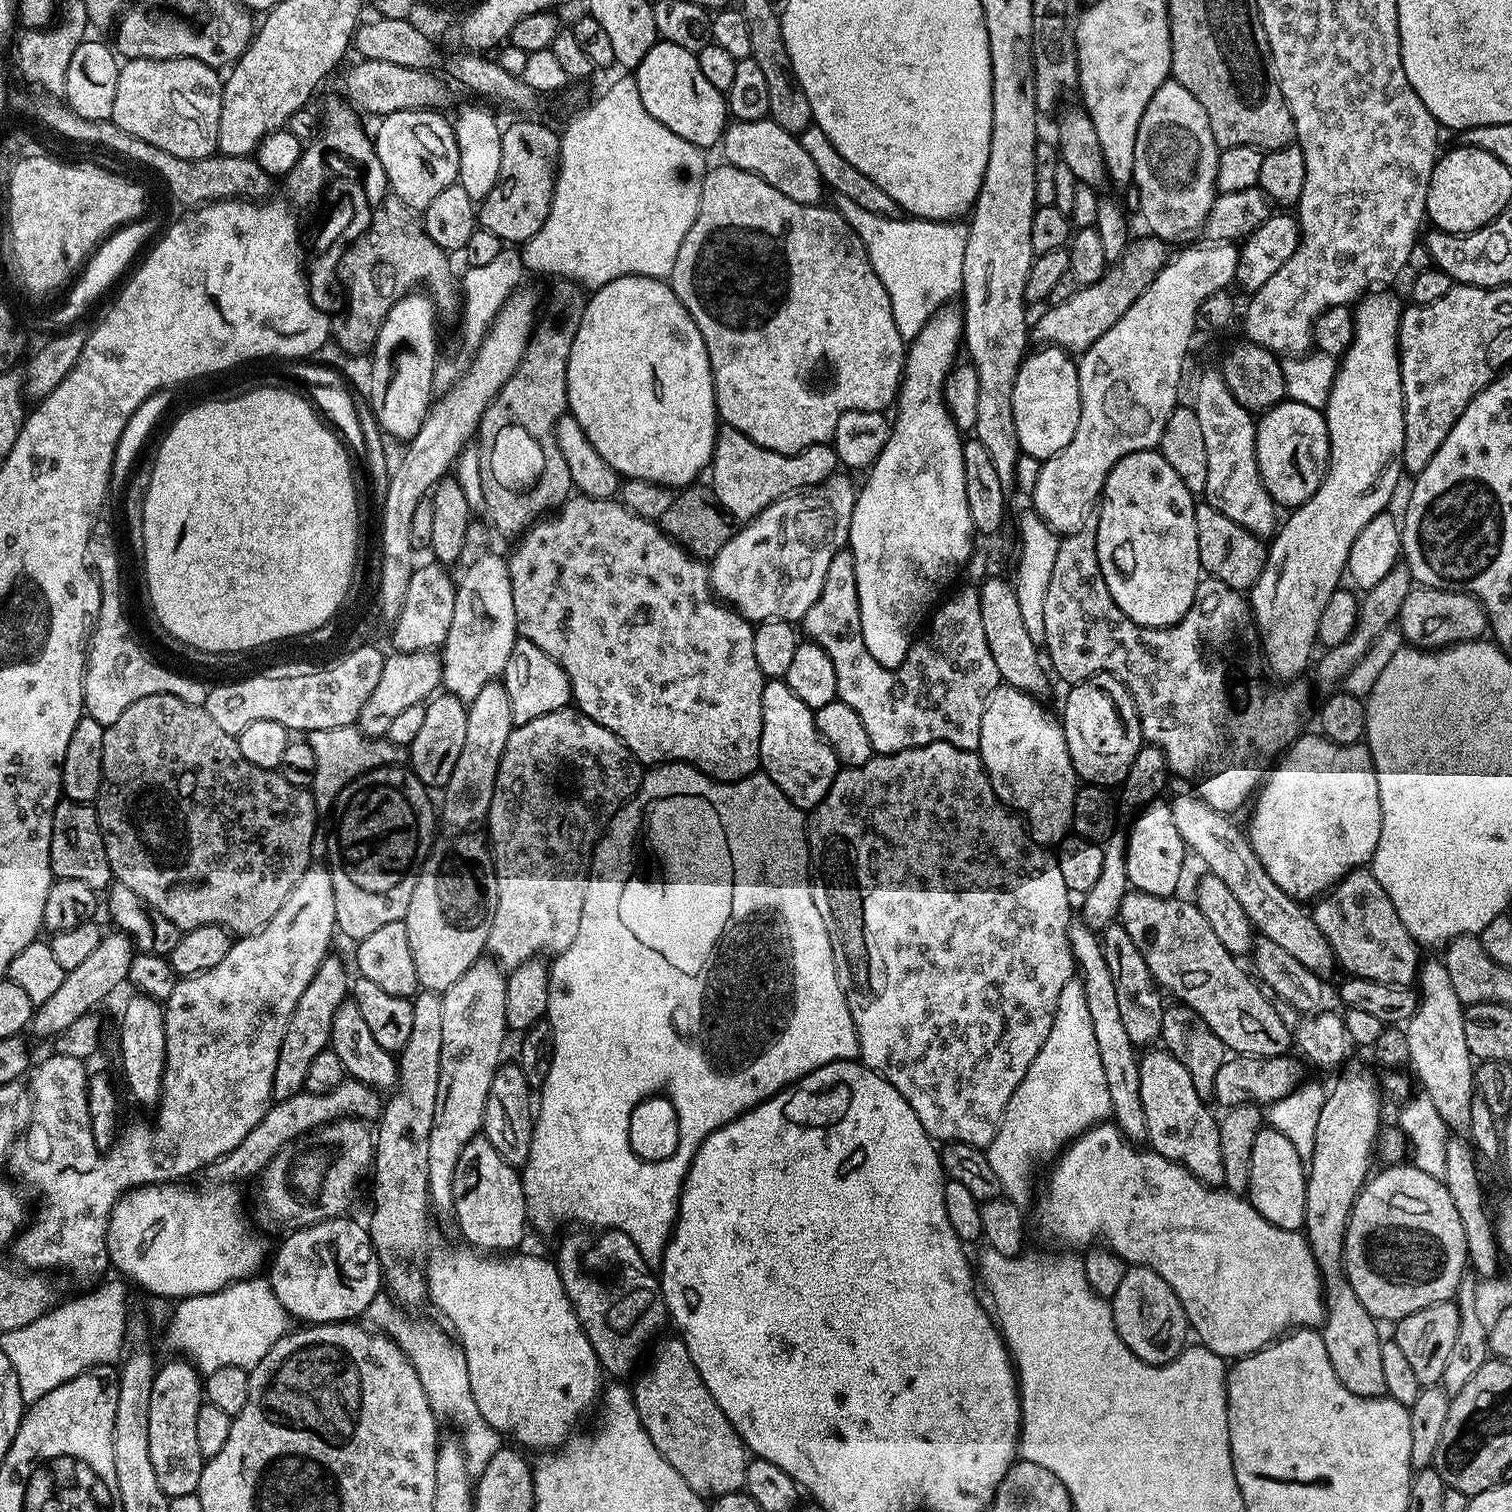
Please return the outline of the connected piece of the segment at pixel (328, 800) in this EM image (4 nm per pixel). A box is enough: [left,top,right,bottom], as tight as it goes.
[306,724,410,814]

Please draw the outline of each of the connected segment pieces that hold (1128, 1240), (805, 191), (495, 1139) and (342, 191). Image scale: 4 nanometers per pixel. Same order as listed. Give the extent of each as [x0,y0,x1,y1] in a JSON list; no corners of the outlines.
[[1036,1122,1326,1358],[722,118,826,204],[482,1063,534,1170],[306,178,374,316]]

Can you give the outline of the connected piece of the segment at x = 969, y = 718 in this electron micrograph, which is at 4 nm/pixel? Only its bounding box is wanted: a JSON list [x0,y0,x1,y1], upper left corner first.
[803,551,1002,756]

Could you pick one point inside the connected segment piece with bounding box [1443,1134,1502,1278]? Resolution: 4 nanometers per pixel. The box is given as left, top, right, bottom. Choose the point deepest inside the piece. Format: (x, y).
(1462, 1178)

